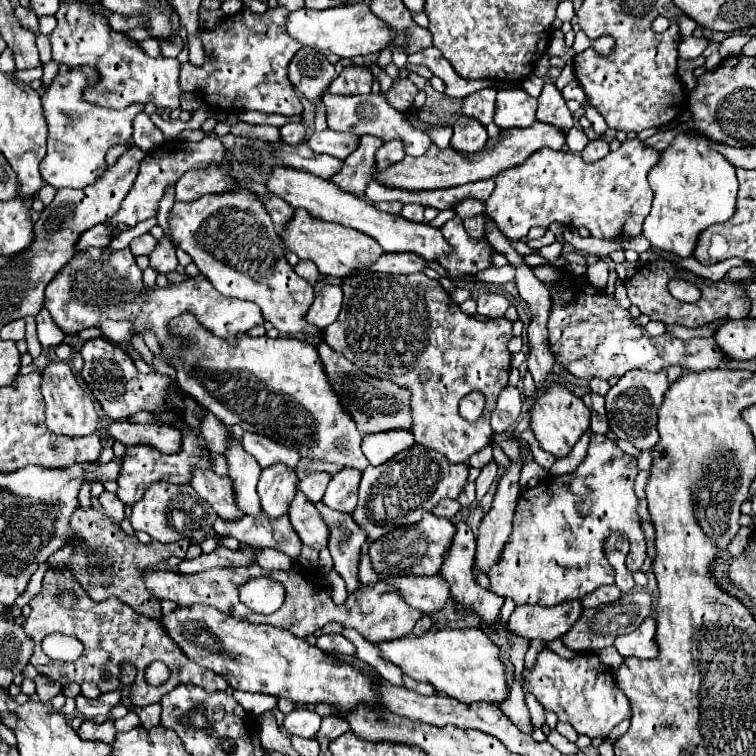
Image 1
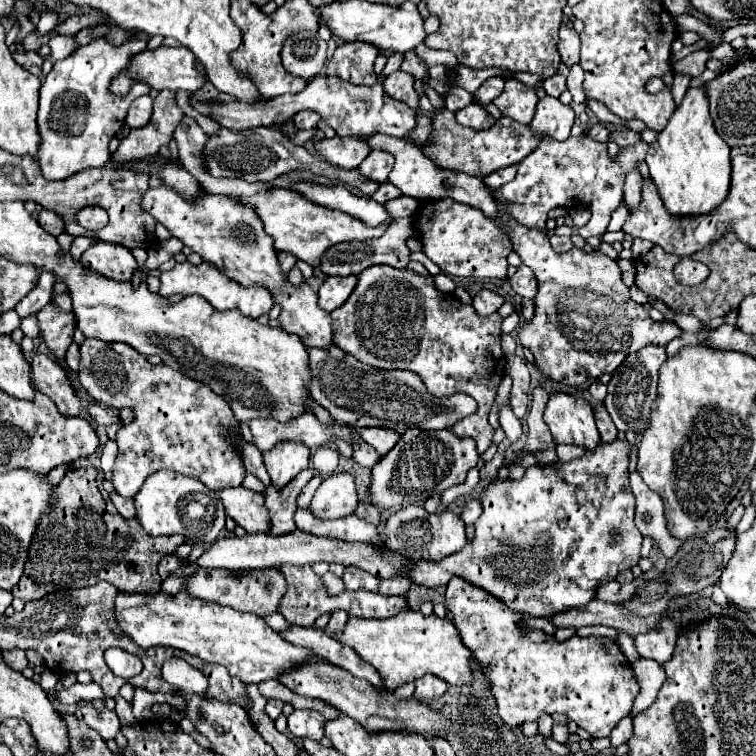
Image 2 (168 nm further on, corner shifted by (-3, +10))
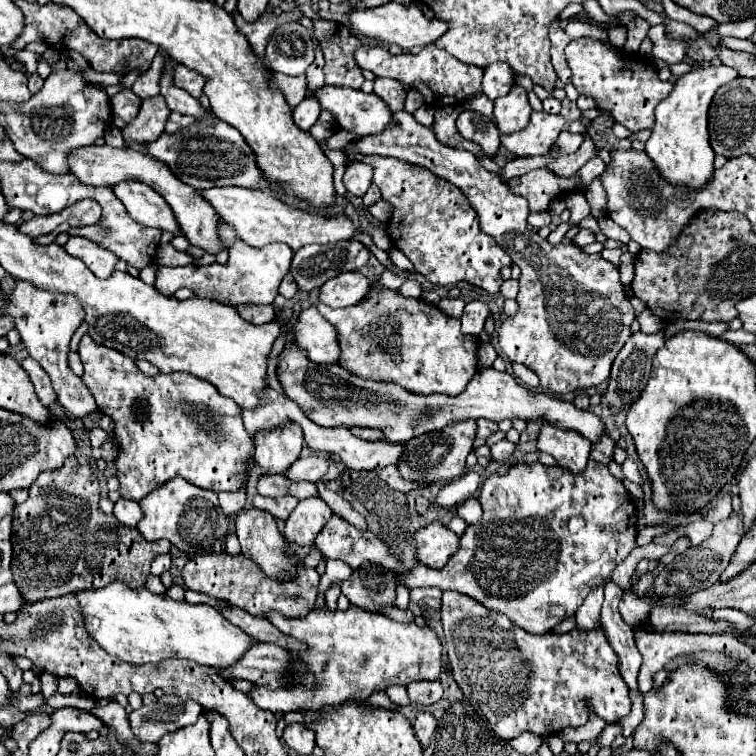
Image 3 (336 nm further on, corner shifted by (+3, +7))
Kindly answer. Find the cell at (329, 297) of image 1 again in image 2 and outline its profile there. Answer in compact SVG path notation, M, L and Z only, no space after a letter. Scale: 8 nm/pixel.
M355 274L345 276L345 278L341 278L341 276L327 278L319 288L319 306L327 312L333 312L351 296L355 284L357 284Z

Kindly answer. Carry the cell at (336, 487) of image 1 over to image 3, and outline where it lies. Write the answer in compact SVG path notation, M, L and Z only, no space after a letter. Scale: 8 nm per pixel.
M309 497L299 501L293 515L285 525L285 539L297 545L311 545L323 525L331 519L333 511L321 497Z

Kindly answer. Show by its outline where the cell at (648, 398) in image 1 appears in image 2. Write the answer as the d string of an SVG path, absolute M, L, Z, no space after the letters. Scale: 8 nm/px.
M647 344L639 352L629 354L627 360L623 360L623 364L613 372L611 382L607 384L605 408L619 432L627 432L627 430L641 432L643 428L647 428L649 410L657 396L657 372L665 360L667 360L667 354L663 346Z

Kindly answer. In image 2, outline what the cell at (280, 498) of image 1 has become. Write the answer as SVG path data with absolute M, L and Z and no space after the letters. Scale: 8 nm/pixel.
M279 442L271 450L263 452L265 468L271 476L273 486L281 488L289 480L293 480L303 468L309 466L309 448L303 442Z

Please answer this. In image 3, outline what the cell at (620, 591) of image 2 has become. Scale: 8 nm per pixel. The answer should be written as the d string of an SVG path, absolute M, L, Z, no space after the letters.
M635 591L623 593L621 603L619 603L619 613L631 627L639 627L647 619L649 611L651 611L651 607Z

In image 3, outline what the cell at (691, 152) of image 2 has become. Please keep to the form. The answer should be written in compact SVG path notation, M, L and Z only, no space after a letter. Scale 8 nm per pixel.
M719 65L719 67L703 67L693 69L681 75L671 91L671 95L661 101L655 109L655 127L651 131L649 141L645 143L645 153L657 167L661 179L675 187L689 187L701 189L713 177L715 153L709 145L709 131L707 131L707 109L715 91L737 77L737 71Z

